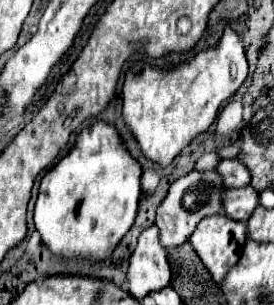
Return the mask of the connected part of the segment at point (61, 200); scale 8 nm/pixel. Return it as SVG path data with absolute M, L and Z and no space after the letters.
M95 121L85 127L75 145L39 185L35 227L53 255L65 259L105 259L131 229L141 195L141 165L127 151L115 125Z

